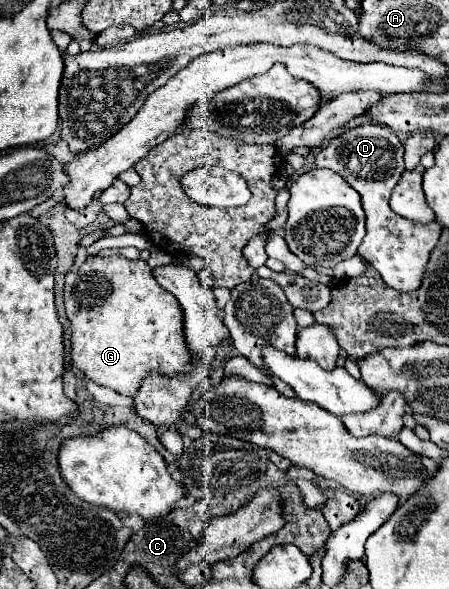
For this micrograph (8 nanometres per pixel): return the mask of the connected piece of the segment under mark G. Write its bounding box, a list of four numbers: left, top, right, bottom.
[65,255,195,397]

